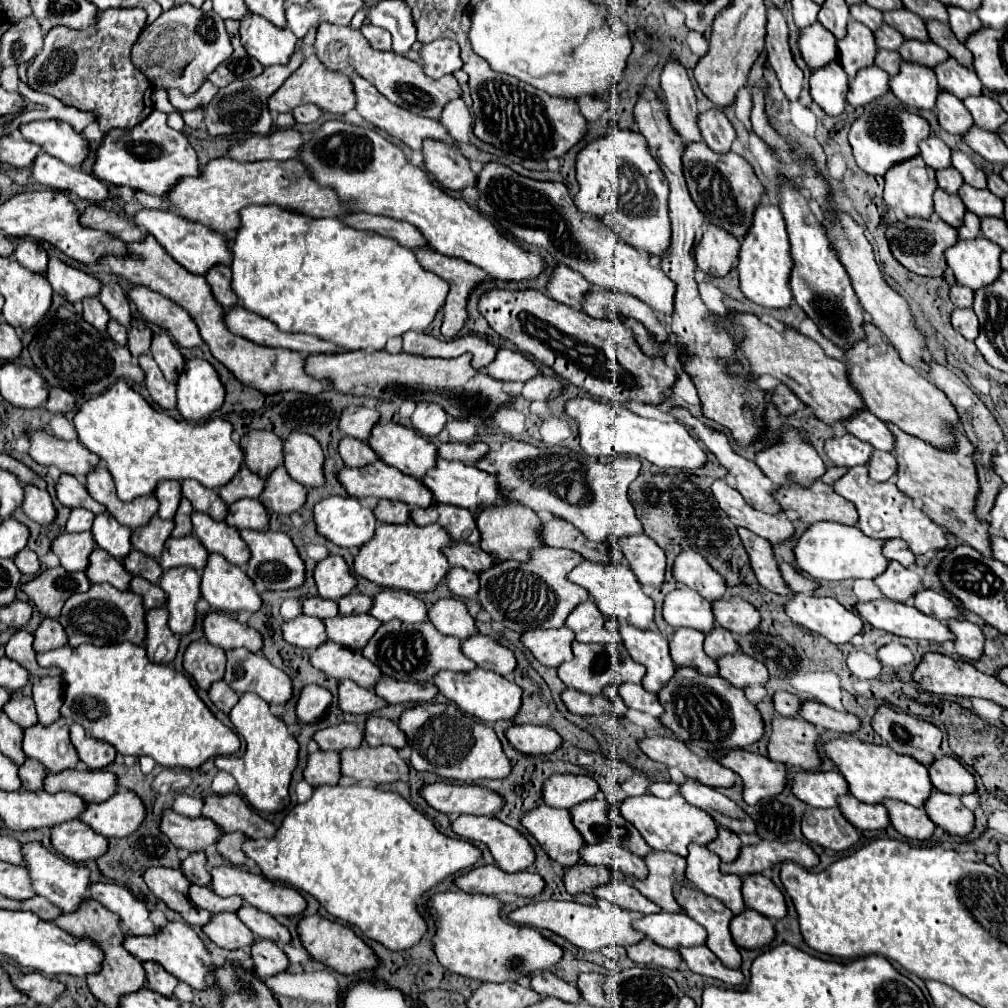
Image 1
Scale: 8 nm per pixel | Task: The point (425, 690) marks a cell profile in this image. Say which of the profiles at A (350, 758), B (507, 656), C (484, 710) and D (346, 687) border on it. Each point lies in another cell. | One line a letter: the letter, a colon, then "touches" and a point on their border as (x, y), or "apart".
A: apart
B: apart
C: touches (435, 686)
D: touches (379, 696)

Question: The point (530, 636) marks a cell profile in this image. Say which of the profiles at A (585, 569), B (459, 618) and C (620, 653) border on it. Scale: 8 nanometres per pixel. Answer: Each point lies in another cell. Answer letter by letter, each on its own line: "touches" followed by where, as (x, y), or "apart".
A: apart
B: apart
C: touches (572, 655)

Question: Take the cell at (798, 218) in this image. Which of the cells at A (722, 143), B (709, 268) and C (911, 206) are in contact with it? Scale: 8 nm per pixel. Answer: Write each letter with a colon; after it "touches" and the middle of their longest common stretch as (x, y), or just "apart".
A: apart
B: apart
C: apart

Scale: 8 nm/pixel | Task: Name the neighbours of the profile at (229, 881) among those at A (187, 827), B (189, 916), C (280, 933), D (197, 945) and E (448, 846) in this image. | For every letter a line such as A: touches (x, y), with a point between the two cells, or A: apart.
A: apart
B: apart
C: touches (259, 909)
D: apart
E: touches (278, 881)

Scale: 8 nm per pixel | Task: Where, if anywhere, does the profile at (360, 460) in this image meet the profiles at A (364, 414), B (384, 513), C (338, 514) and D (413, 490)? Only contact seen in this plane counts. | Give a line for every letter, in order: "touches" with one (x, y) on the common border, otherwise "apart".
A: touches (354, 437)
B: apart
C: apart
D: touches (362, 466)

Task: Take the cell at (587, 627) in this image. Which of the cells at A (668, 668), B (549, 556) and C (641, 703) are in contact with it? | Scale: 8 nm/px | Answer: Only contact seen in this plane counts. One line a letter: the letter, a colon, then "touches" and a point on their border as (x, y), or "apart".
A: touches (616, 631)
B: touches (572, 609)
C: apart

